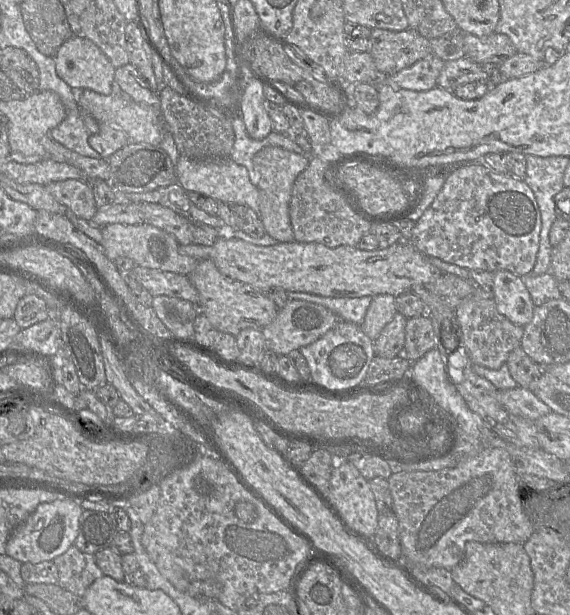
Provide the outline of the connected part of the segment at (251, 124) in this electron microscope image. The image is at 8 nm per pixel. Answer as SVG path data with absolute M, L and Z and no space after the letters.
M255 77L246 79L239 116L252 139L262 140L273 131L272 121L266 111L263 84Z

